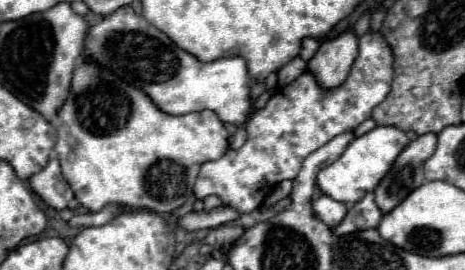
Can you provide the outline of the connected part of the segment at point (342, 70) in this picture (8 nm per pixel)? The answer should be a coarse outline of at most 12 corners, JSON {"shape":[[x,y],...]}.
{"shape":[[346,31],[320,45],[308,69],[322,89],[348,79],[358,39]]}

